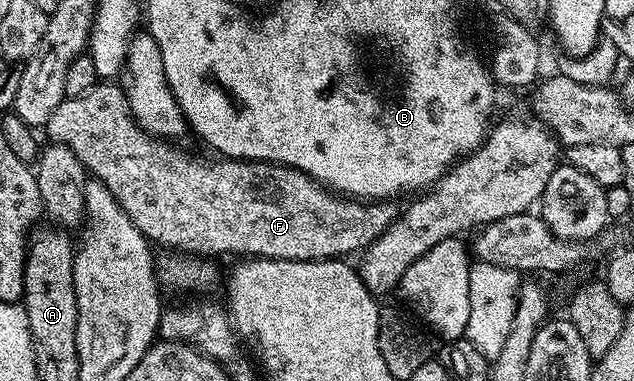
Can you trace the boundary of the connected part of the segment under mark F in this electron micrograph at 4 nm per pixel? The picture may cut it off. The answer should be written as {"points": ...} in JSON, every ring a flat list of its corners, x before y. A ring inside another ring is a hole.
{"points":[[99,82,95,87,83,96,68,96,61,102,61,106,57,106,57,110,53,110,53,114,48,118,45,125,45,131,51,135,50,139,57,144,69,146,69,150,73,150,73,154,82,162,84,169,94,179,99,180,107,189,109,194,123,208,125,214,129,216,133,222,133,226,137,226,137,230,141,230,148,241,154,242,156,245,165,244,169,250,178,250,183,254,194,254,199,258,215,258,211,256,223,256,226,252,232,252,233,255,239,256,235,258,262,258,265,260,296,260,297,262,305,262,306,260,334,260,336,258,351,258,351,255,362,253,371,247,371,243,380,236,389,225,395,221,399,215,400,205,395,202,364,202,359,198,348,198,343,194,336,194,334,191,328,190,326,187,320,186,315,182,303,182,307,184,295,184,292,188,283,188,279,192,279,196,275,192,270,192,265,185,259,184,259,180,255,177,255,172,250,163,241,160,232,160,230,158,214,158,215,160,198,160,195,156,190,156,187,152,182,152,179,148,174,148,174,143,168,142,163,138,156,138,147,135,142,128,136,124,135,119,131,116,131,111,127,105,127,96,124,94,122,87,115,82]]}

